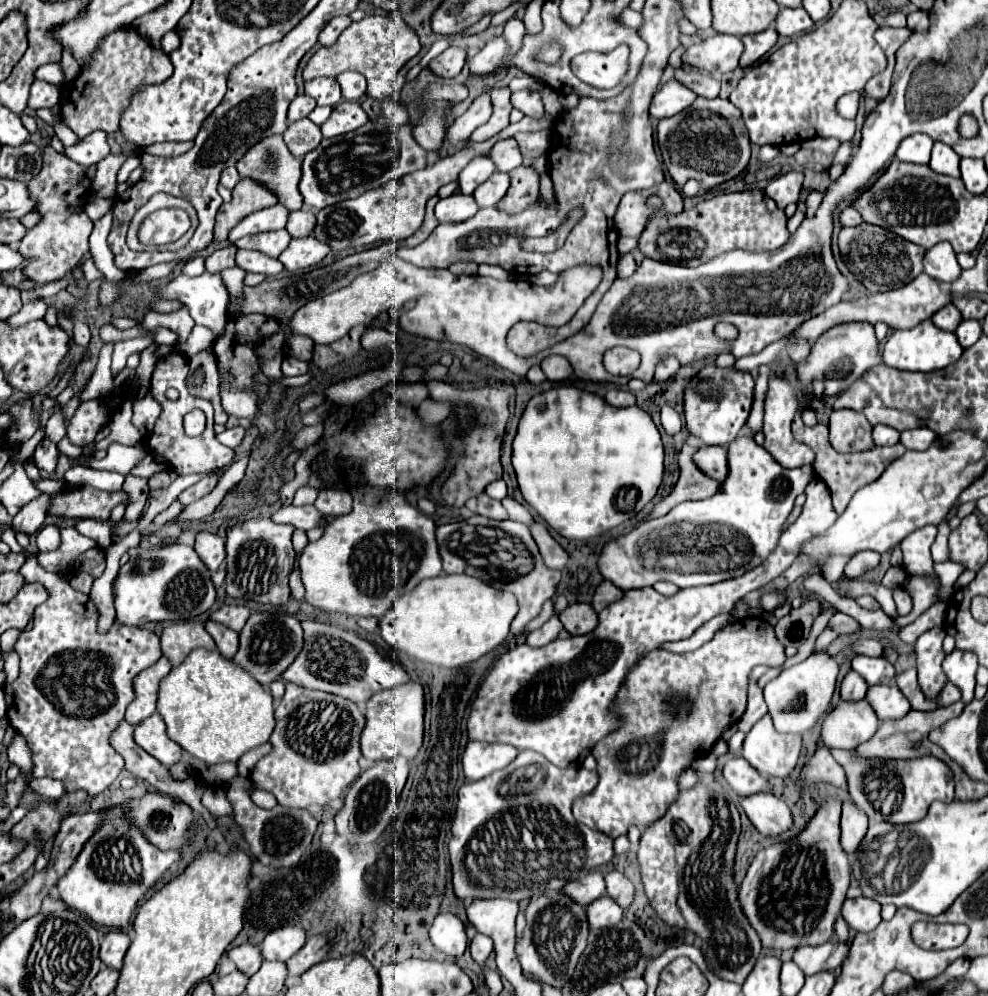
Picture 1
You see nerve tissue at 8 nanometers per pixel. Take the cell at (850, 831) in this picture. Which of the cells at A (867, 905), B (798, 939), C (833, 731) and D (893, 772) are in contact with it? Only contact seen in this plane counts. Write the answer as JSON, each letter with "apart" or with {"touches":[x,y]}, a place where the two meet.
{"A":"apart","B":{"touches":[840,830]},"C":"apart","D":{"touches":[859,807]}}

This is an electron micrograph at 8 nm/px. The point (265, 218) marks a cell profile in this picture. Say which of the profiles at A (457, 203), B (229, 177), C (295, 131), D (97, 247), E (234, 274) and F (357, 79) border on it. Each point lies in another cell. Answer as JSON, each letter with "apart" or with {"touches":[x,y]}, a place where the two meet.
{"A":"apart","B":"apart","C":"apart","D":"apart","E":"apart","F":"apart"}

